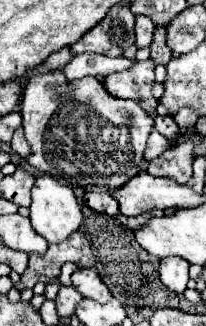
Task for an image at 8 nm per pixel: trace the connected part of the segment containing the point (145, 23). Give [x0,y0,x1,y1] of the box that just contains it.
[135,16,155,48]

